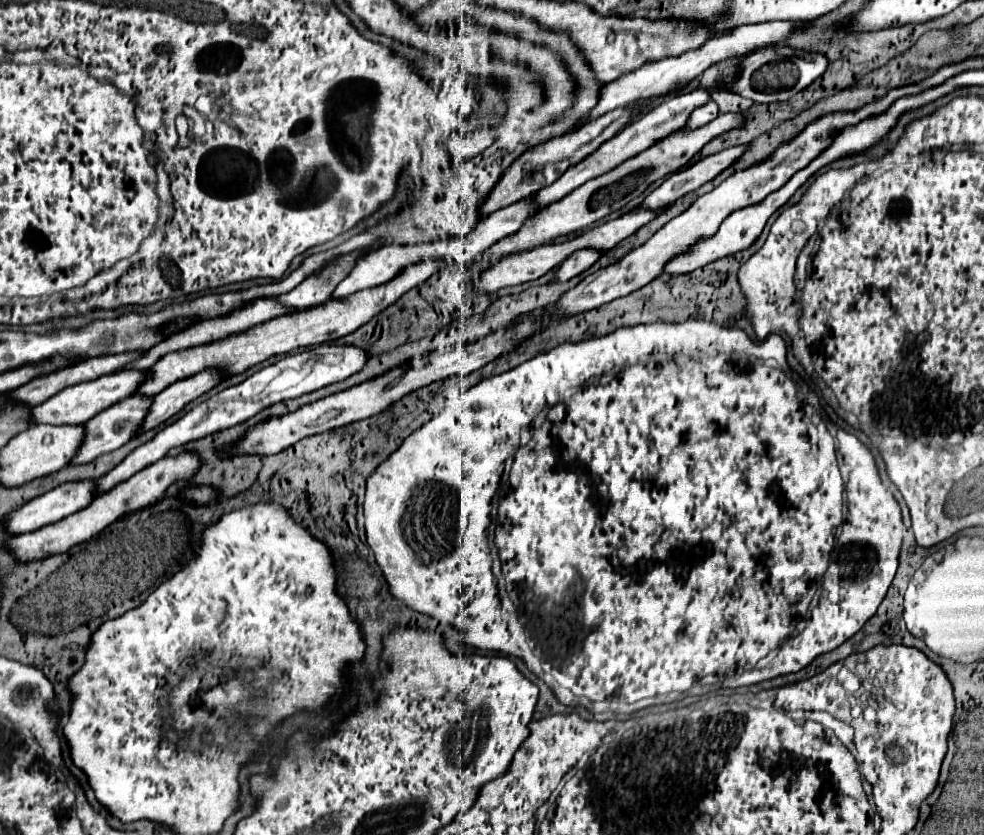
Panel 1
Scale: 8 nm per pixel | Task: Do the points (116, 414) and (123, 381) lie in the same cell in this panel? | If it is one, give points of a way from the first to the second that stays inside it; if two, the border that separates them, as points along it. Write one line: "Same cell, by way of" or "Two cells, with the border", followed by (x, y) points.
Two cells, with the border (97, 415), (107, 409), (107, 407), (111, 407), (111, 405), (115, 405), (115, 403), (119, 403), (119, 401), (123, 401), (123, 399), (133, 395)

